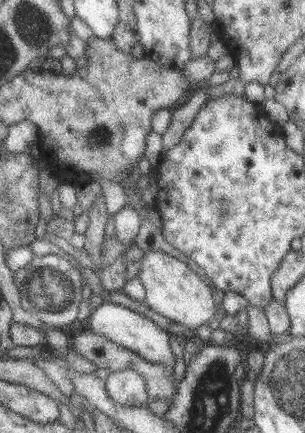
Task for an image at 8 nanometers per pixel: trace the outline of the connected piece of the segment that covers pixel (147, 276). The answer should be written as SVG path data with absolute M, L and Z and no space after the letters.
M162 250L143 253L136 278L144 287L144 301L155 314L195 330L215 317L215 301L211 289L187 264Z

